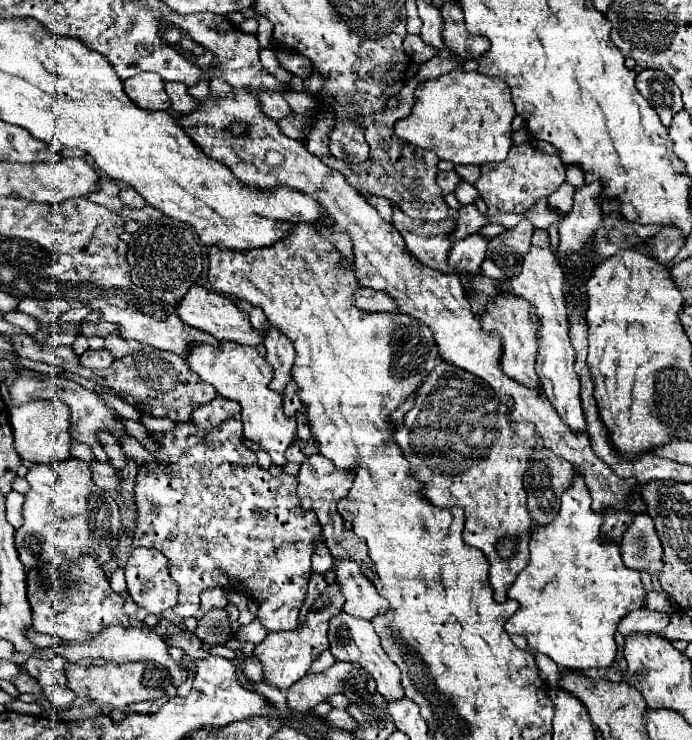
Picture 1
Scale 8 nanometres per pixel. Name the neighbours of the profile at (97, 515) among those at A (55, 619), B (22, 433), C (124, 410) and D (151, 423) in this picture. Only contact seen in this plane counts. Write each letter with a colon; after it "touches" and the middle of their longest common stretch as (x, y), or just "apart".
A: touches (67, 562)
B: touches (52, 463)
C: apart
D: apart

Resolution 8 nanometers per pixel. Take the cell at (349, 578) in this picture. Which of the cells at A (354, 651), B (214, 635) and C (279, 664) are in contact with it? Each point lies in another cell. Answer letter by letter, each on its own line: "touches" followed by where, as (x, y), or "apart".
A: touches (356, 615)
B: apart
C: touches (341, 594)

